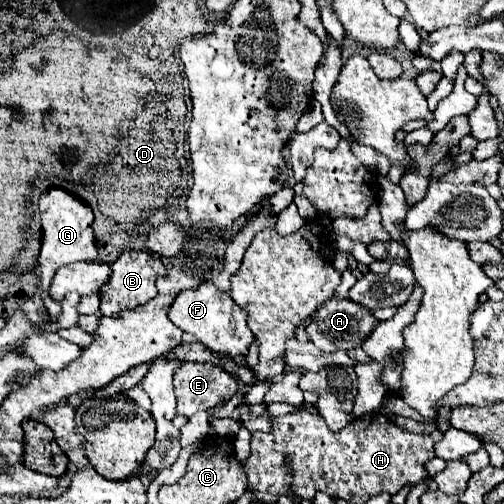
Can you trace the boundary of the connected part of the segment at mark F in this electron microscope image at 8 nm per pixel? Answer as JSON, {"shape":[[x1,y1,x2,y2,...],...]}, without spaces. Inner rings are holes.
{"shape":[[212,282,200,284,196,290,184,290,178,294,170,308,170,320,184,332,192,334,198,342,208,346,216,354,224,354,228,358,246,356,250,344,256,342,252,330,246,324,248,312,234,304,228,292,218,290]]}

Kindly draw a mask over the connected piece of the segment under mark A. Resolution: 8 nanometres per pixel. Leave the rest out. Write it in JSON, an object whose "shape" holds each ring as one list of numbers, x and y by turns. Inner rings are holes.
{"shape":[[326,300,310,318,308,318,308,326,306,332,310,336,310,340,322,350,322,352,336,352,336,350,352,350,362,346,362,342,372,334,372,330,380,324,380,320,376,320,372,316,372,312,366,312,366,308,362,308,362,304,354,304,352,300]]}

